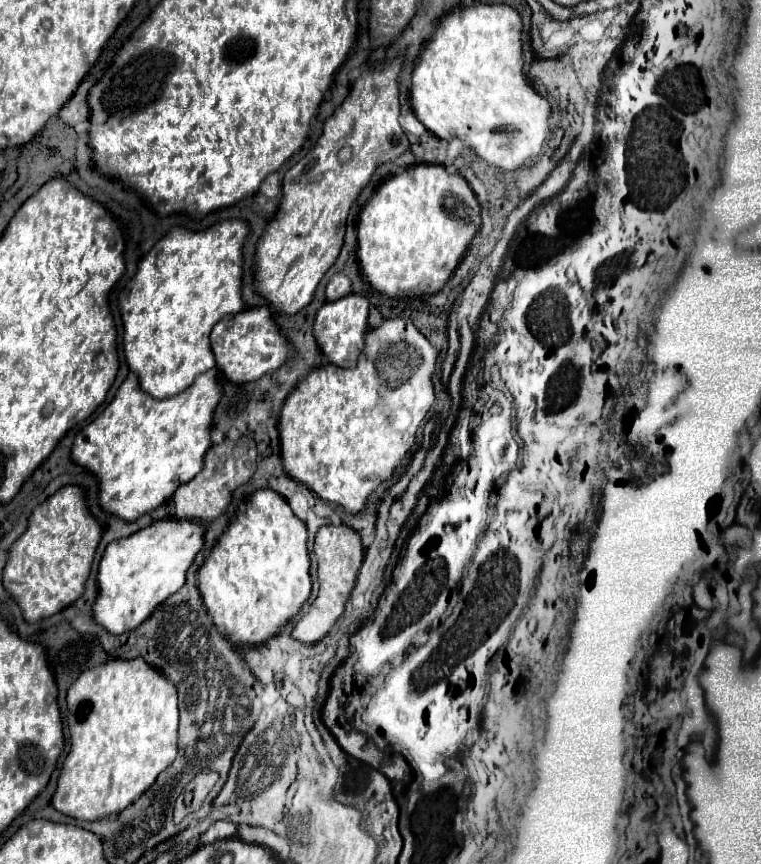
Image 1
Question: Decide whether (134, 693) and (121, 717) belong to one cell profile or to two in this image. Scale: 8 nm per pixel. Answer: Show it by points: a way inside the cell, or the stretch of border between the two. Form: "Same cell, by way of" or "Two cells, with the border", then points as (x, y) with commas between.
Same cell, by way of (122, 718)

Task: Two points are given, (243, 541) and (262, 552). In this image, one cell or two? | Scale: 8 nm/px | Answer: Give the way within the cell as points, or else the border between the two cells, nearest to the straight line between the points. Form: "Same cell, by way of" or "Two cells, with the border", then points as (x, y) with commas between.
Same cell, by way of (260, 542)

